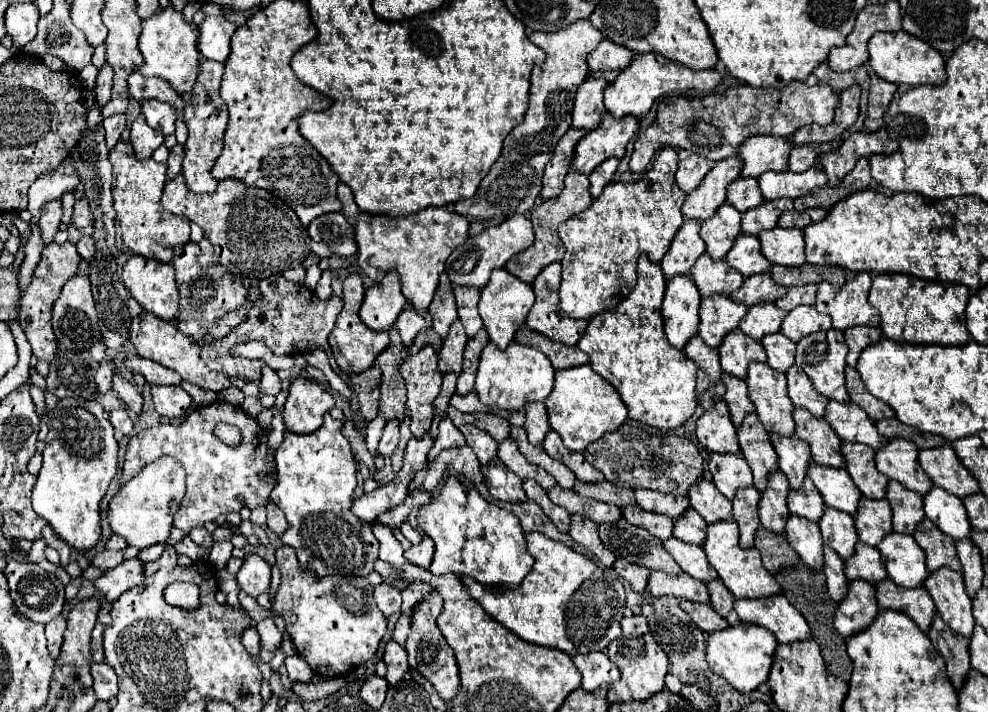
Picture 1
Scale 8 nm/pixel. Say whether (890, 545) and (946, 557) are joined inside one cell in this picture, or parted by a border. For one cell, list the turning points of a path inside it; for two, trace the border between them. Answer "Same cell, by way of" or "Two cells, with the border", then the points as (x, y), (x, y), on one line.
Two cells, with the border (913, 535), (914, 539), (916, 540), (916, 543), (918, 543), (918, 545), (923, 549), (923, 552), (925, 553), (926, 567), (928, 568), (929, 572)

